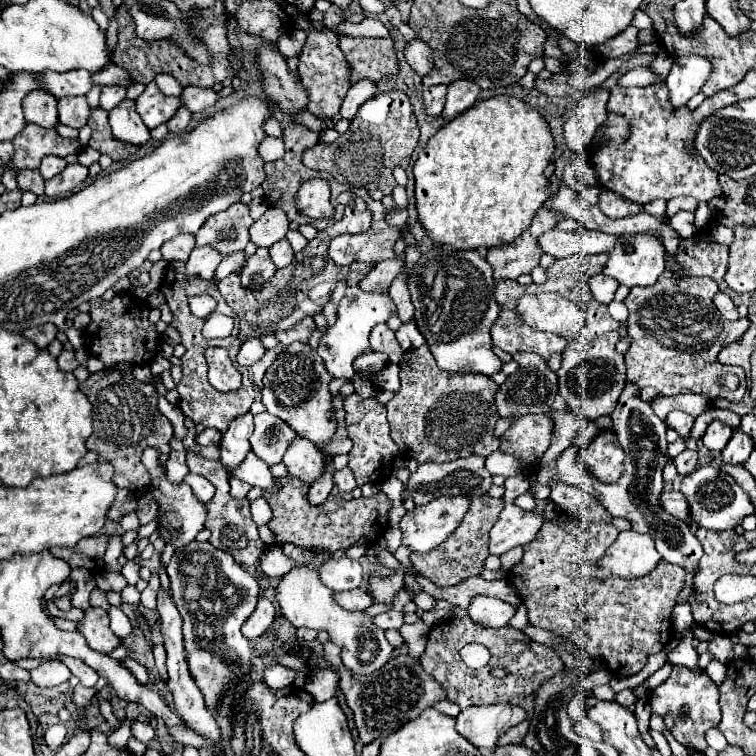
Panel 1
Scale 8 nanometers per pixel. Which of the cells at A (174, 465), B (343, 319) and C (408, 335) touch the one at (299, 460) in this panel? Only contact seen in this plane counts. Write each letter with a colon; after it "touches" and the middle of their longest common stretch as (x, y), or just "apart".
A: apart
B: apart
C: apart

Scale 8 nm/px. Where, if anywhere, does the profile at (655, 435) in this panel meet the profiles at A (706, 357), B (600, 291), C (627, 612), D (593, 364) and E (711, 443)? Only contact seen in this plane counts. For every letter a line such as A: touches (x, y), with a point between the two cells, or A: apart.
A: touches (633, 385)
B: apart
C: touches (658, 551)
D: touches (618, 399)
E: apart

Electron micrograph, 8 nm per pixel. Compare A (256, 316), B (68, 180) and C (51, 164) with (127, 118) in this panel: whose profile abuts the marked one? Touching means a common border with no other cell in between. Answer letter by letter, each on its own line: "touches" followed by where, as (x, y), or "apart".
A: apart
B: apart
C: apart

